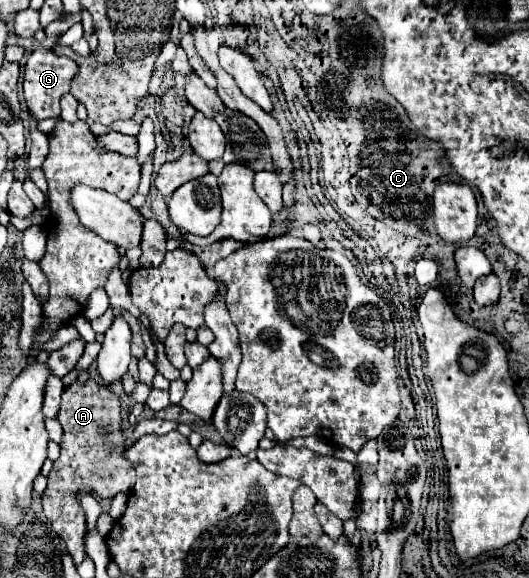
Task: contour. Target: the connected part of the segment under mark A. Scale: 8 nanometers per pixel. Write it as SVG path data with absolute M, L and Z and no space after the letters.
M91 378L85 386L67 386L57 420L63 426L63 438L59 444L61 456L53 462L49 484L41 496L43 512L47 514L47 522L51 524L53 532L63 538L69 554L81 562L85 558L85 514L77 504L75 494L79 490L93 492L93 486L97 486L97 490L107 490L109 498L119 492L129 492L135 482L135 470L121 454L125 450L125 438L121 430L121 402L107 386L95 384Z

